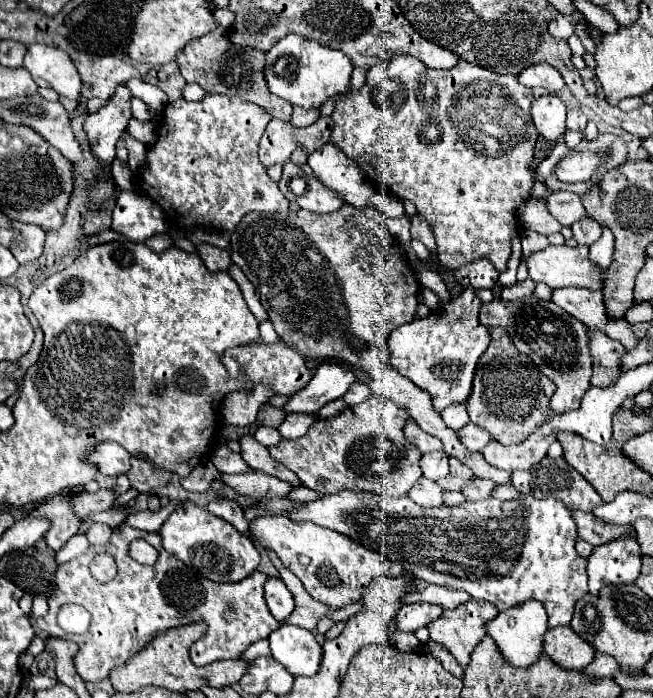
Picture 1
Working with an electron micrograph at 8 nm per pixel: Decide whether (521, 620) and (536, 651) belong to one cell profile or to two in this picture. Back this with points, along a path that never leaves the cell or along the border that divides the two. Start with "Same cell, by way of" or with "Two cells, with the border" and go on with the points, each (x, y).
Same cell, by way of (525, 636)

